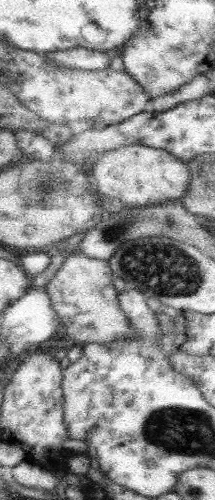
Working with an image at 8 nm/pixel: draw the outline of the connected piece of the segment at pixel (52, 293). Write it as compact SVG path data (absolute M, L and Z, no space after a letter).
M68 254L60 263L58 272L43 284L51 307L65 329L64 333L79 344L105 345L113 341L131 341L136 333L128 326L125 314L119 308L112 272L105 261L86 258L81 254Z

